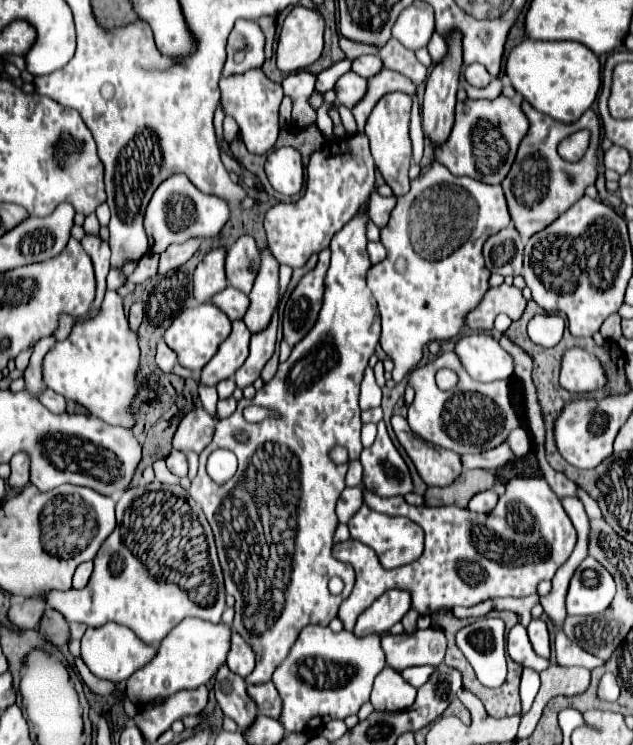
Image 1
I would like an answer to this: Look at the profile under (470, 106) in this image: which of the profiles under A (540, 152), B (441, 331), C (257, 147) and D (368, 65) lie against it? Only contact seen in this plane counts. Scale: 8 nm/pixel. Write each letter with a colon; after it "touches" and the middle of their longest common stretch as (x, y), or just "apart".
A: touches (520, 142)
B: touches (465, 175)
C: apart
D: apart

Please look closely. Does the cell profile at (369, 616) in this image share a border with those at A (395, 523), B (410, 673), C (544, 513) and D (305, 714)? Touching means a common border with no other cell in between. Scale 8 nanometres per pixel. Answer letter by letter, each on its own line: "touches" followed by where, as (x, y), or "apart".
A: apart
B: apart
C: touches (380, 596)
D: touches (364, 636)

